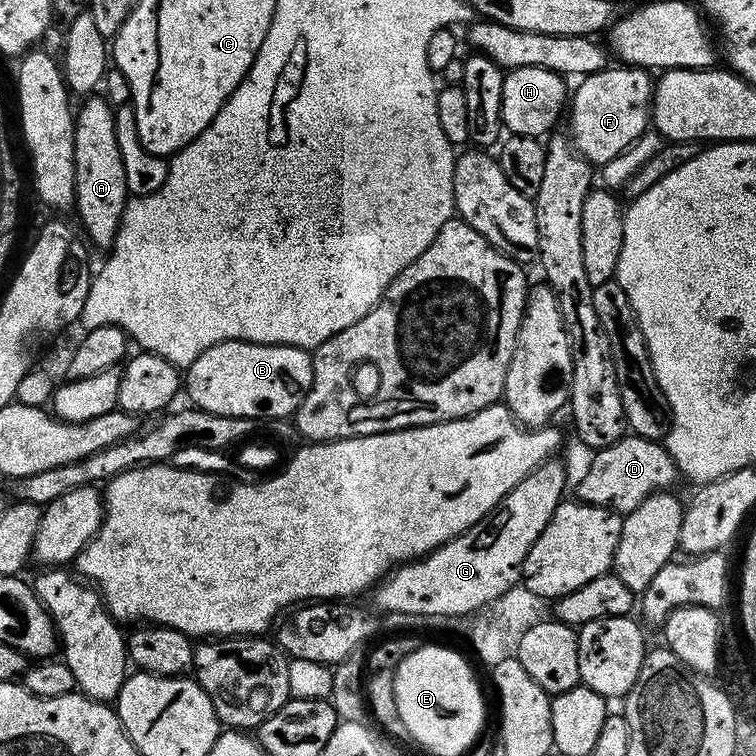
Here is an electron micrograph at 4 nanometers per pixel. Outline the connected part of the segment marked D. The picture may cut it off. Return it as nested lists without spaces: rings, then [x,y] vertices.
[[[625,434],[618,442],[595,453],[588,473],[576,484],[575,499],[581,504],[609,508],[612,512],[627,514],[642,505],[656,492],[675,489],[678,473],[674,458],[659,440],[647,440],[635,434]]]

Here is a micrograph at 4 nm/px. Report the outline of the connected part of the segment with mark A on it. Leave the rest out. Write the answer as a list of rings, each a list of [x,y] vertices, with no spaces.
[[[93,94],[83,101],[81,108],[74,112],[72,125],[72,141],[74,142],[74,182],[76,183],[76,198],[74,212],[80,215],[79,227],[84,227],[83,235],[89,241],[93,240],[103,250],[111,249],[112,242],[116,238],[116,231],[120,225],[120,219],[124,213],[124,207],[129,202],[128,187],[126,186],[126,169],[122,166],[122,154],[118,154],[118,134],[114,134],[114,122],[116,114],[111,104],[103,95]]]

